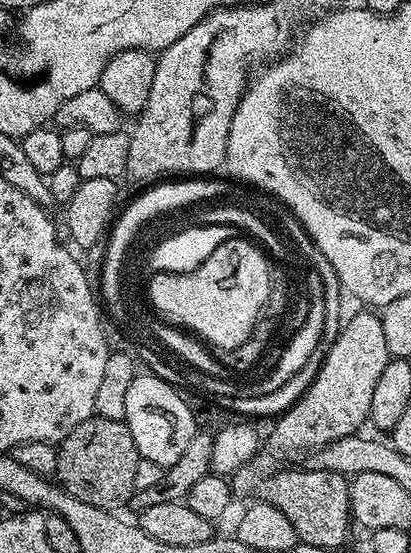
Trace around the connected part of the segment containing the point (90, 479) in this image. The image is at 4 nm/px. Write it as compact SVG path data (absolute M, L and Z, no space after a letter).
M97 414L88 417L76 430L69 432L57 445L58 471L57 483L65 492L72 494L72 498L80 498L80 502L88 502L88 506L102 508L106 512L126 508L131 498L134 497L136 482L132 477L136 475L136 462L140 459L136 450L136 442L132 442L132 434L125 422L109 420Z

